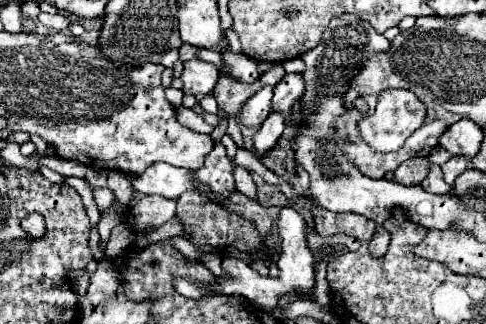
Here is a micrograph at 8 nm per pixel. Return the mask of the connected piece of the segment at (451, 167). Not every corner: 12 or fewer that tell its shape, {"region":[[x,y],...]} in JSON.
{"region":[[452,157],[442,165],[444,181],[454,185],[456,177],[470,167],[466,157]]}

